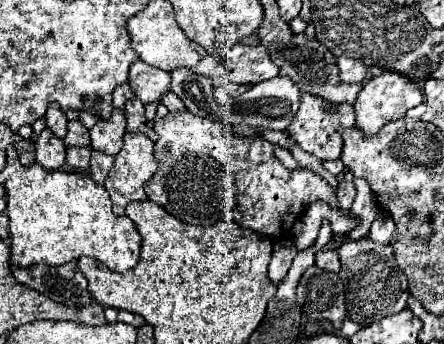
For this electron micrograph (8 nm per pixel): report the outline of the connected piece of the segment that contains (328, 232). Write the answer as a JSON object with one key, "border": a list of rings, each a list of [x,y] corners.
{"border":[[[322,219],[322,227],[320,227],[320,233],[318,233],[318,239],[314,243],[314,249],[320,251],[322,247],[326,247],[326,243],[330,241],[332,237],[332,227],[330,227],[330,221],[328,219]]]}

